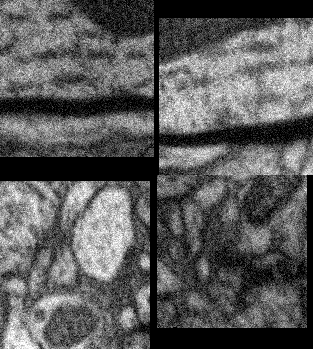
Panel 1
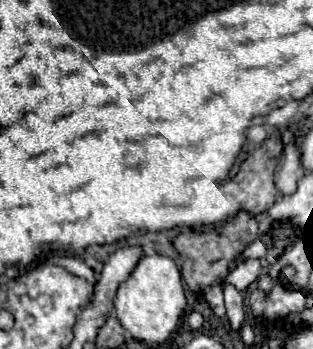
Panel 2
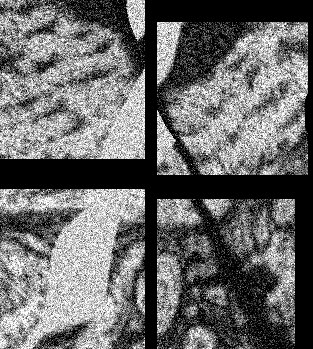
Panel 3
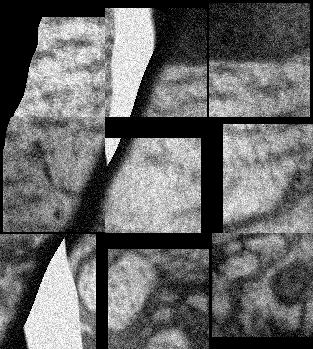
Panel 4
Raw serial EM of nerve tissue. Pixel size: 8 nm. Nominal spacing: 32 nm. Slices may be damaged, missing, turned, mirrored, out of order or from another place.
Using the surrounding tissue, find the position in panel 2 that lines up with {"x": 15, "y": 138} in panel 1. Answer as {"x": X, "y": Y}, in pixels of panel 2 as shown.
{"x": 49, "y": 244}

